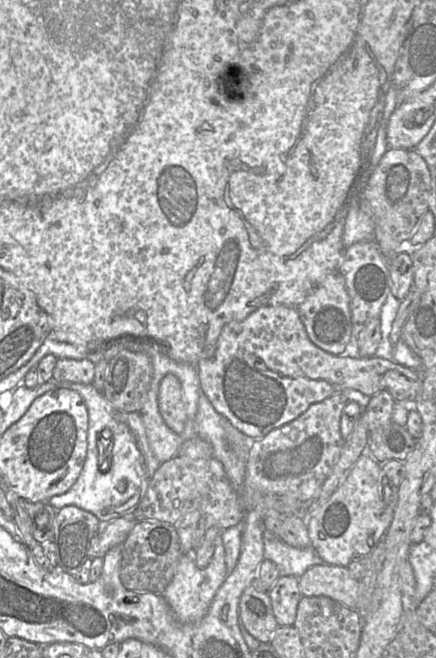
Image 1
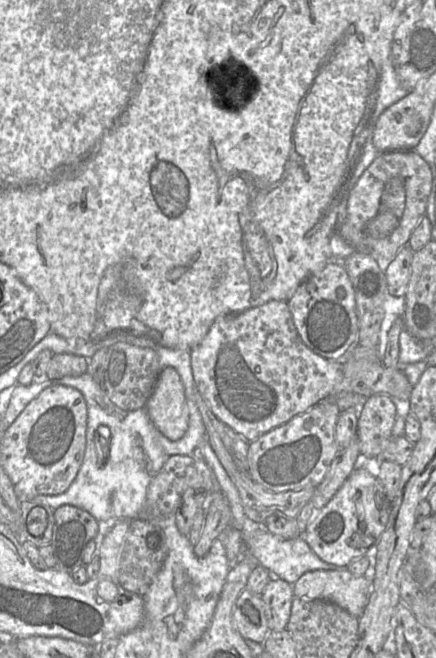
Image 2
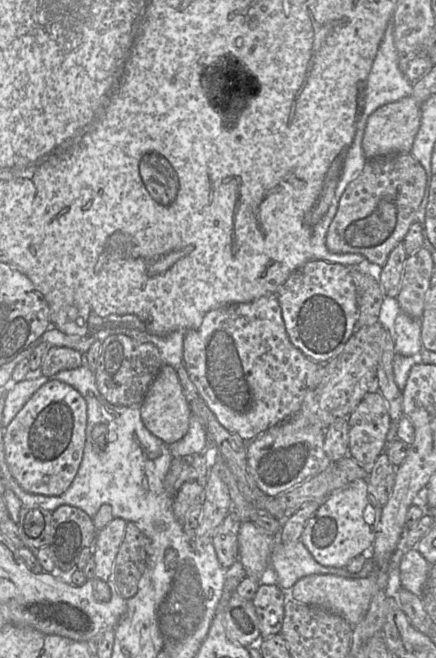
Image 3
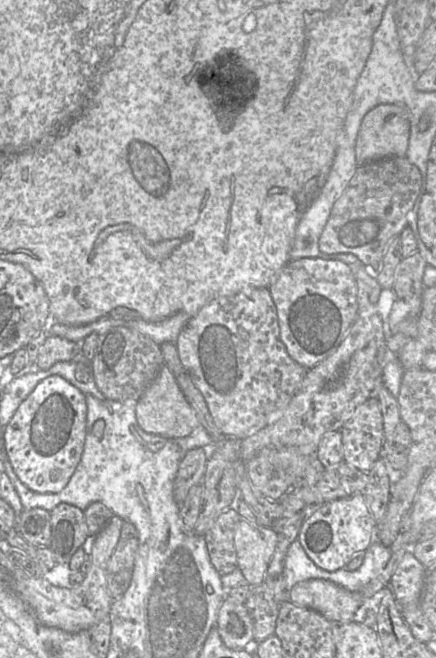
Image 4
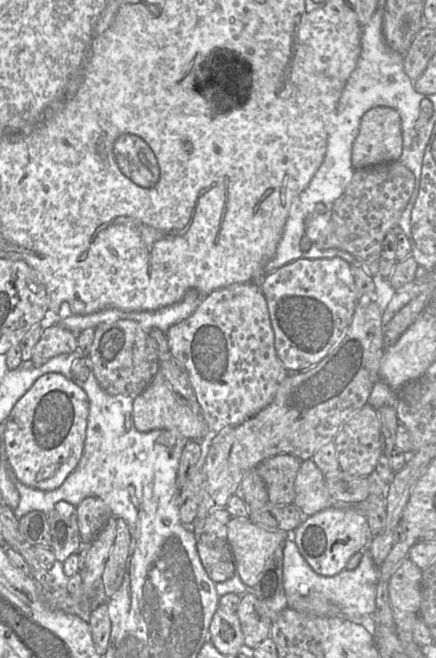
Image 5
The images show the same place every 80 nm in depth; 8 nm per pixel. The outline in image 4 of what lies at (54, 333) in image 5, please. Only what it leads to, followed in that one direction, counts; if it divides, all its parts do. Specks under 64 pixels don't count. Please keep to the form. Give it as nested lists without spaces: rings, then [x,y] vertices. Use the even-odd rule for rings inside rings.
[[[48,335],[39,349],[36,365],[48,370],[57,362],[71,361],[81,355],[80,344],[65,338]]]

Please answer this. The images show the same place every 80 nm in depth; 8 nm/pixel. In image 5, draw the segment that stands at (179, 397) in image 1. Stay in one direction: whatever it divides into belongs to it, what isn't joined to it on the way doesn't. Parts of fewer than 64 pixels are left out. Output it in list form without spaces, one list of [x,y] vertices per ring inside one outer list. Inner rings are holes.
[[[158,372],[145,390],[133,399],[133,424],[140,432],[149,432],[152,430],[172,430],[180,433],[189,440],[209,440],[211,433],[206,422],[193,414],[176,397],[171,390],[168,381],[161,372]]]

